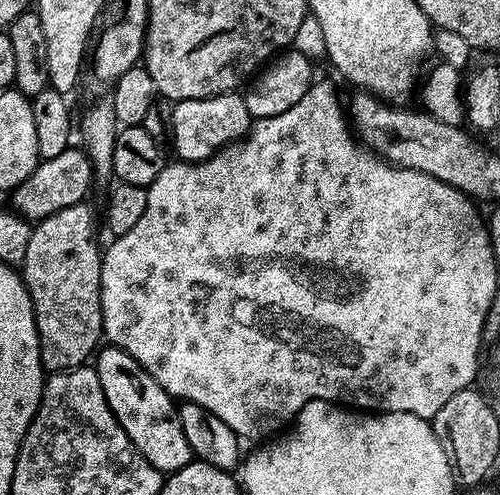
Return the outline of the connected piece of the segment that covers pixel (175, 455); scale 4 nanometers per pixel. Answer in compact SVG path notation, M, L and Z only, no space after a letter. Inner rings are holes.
M111 346L101 347L95 353L94 367L110 410L150 466L157 468L161 474L171 474L192 463L194 457L190 442L186 442L186 434L182 434L182 422L173 397L162 390L162 386L158 386L150 374L146 374L144 367L134 362L134 358L130 358L130 354L121 348Z

